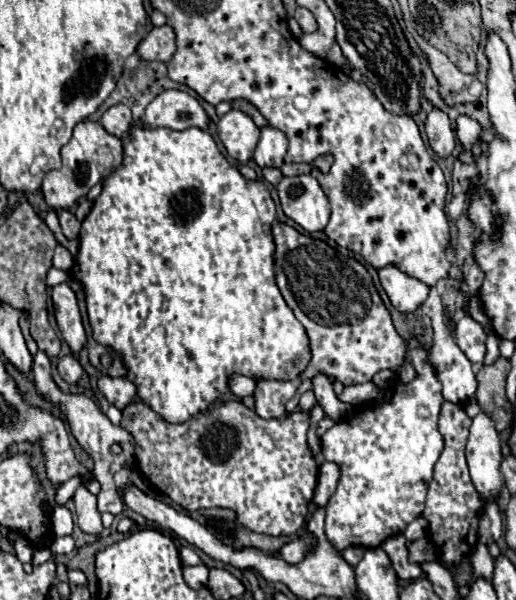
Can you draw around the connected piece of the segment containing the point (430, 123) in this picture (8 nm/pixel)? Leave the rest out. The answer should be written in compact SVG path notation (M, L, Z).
M432 110L426 118L426 136L430 148L440 156L448 158L454 152L454 132L450 128L450 120L442 110Z

